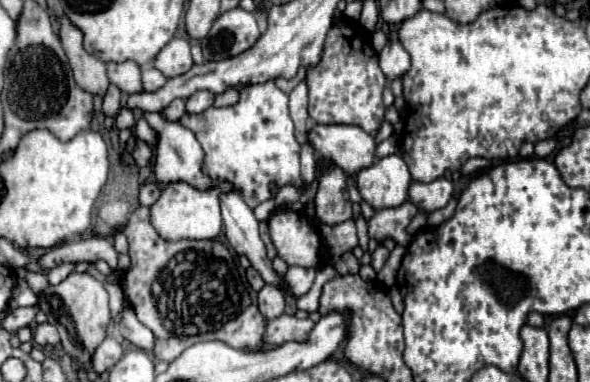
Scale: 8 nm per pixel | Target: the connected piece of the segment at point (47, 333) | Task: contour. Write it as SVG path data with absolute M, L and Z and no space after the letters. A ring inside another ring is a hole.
M39 323L33 327L33 341L41 347L45 345L57 345L59 343L59 333L53 325L49 323Z

